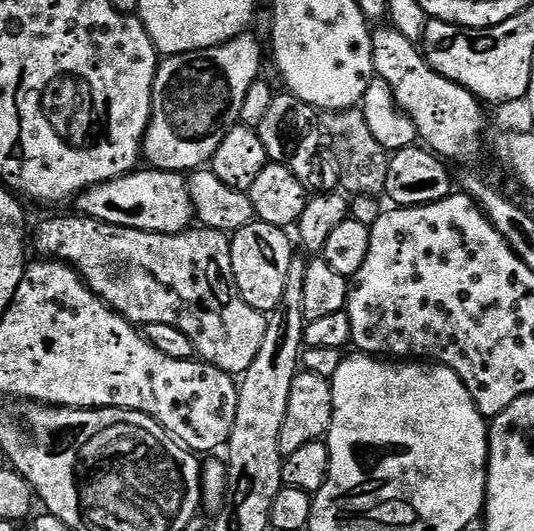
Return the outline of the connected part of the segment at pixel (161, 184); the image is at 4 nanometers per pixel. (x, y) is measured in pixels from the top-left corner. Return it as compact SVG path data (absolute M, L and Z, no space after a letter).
M158 168L135 170L115 180L97 184L77 197L79 213L93 220L156 234L187 231L195 223L196 213L190 197L187 177L180 172L162 172Z

